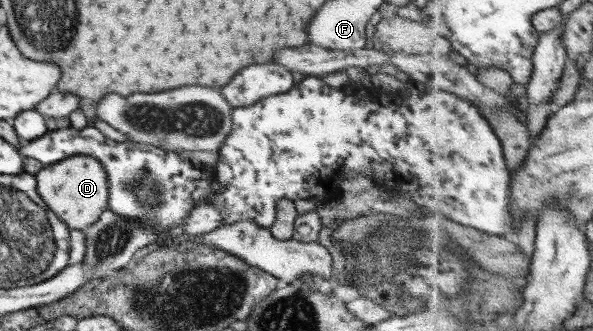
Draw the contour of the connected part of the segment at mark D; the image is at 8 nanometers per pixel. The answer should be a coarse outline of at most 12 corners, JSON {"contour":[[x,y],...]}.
{"contour":[[72,155],[35,175],[68,228],[86,230],[109,206],[102,163]]}

